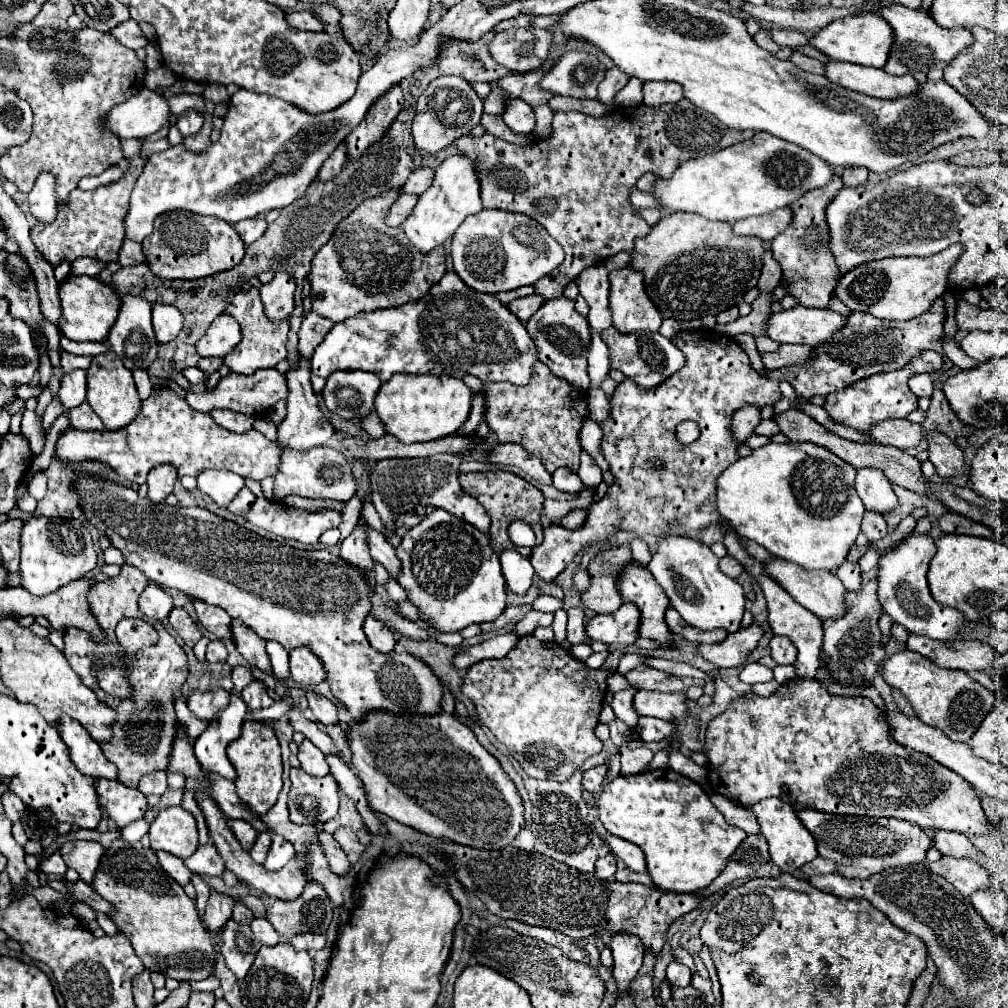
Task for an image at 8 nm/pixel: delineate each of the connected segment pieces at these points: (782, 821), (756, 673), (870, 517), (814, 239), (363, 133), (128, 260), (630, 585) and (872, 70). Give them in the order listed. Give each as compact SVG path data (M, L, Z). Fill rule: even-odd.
M764 799L760 803L756 803L756 807L750 807L752 813L756 815L762 835L768 841L768 849L770 849L770 859L772 863L784 871L784 873L794 873L796 869L800 869L802 865L810 863L814 857L818 857L816 853L816 843L814 837L802 827L802 821L798 819L796 811L790 809L788 803L782 803L782 799Z
M748 663L744 665L744 669L740 671L740 679L748 685L754 685L754 683L765 683L774 679L773 671L770 671L768 667L760 665L760 663Z
M866 511L866 513L864 513L864 519L862 519L862 531L866 533L866 537L868 537L870 541L884 539L886 533L888 533L884 515L878 513L878 511Z
M834 175L828 185L808 191L800 199L796 199L796 203L790 203L792 209L790 225L786 227L786 231L782 231L772 239L770 249L774 251L774 257L782 263L782 271L788 281L788 293L794 295L802 307L826 307L838 283L838 267L834 267L830 251L826 249L828 227L824 211L826 203L830 203L830 199L834 199L838 189L842 187L844 183L840 175Z
M394 85L382 95L382 99L376 99L374 105L368 109L362 123L346 137L348 147L348 159L356 159L374 143L374 139L382 137L382 131L394 121L394 115L398 115L398 109L402 109L402 89L400 85Z
M125 239L122 247L120 247L120 251L118 251L118 263L126 267L126 265L140 265L144 261L146 259L142 255L142 245Z
M630 561L628 567L624 567L622 573L620 573L620 577L618 577L618 589L620 589L620 593L622 593L622 601L630 601L630 603L634 603L634 605L640 609L638 637L652 639L652 641L656 641L656 645L662 647L662 649L672 649L672 647L674 647L672 633L668 631L666 621L664 621L664 613L666 613L666 609L670 607L670 603L668 603L668 597L666 597L664 589L656 583L656 579L654 579L654 575L648 571L648 567L642 567L642 565L638 565L636 561Z
M828 61L824 65L824 75L826 79L830 79L840 87L880 99L896 99L902 95L912 95L912 91L918 89L918 81L910 75L892 77L876 67L864 67L842 61Z

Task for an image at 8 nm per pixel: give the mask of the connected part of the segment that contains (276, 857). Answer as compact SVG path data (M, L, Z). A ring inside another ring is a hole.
M272 835L272 847L268 851L268 857L264 861L264 867L266 869L280 869L284 867L292 857L296 855L294 847L290 841L286 841L284 837L280 835Z

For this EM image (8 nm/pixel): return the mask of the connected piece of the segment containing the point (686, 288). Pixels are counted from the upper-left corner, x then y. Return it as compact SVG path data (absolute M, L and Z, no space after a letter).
M674 213L662 217L646 237L638 237L634 241L630 269L640 271L644 275L646 295L664 319L672 317L676 321L692 321L702 319L706 315L718 315L726 311L730 305L738 305L746 291L758 283L758 275L762 269L762 247L764 245L760 239L734 235L728 223L708 221L702 219L702 215L694 213Z

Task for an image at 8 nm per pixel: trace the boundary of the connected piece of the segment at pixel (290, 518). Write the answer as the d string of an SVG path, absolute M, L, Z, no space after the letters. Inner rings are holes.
M258 497L250 511L244 515L252 525L266 529L270 533L282 535L286 539L296 539L306 545L318 543L320 535L332 527L340 525L340 513L332 509L304 511L296 507L284 507Z

